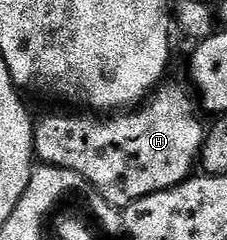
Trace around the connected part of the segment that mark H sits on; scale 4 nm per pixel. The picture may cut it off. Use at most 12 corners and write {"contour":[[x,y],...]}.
{"contour":[[180,82],[48,114],[35,158],[119,211],[190,180],[208,125]]}

